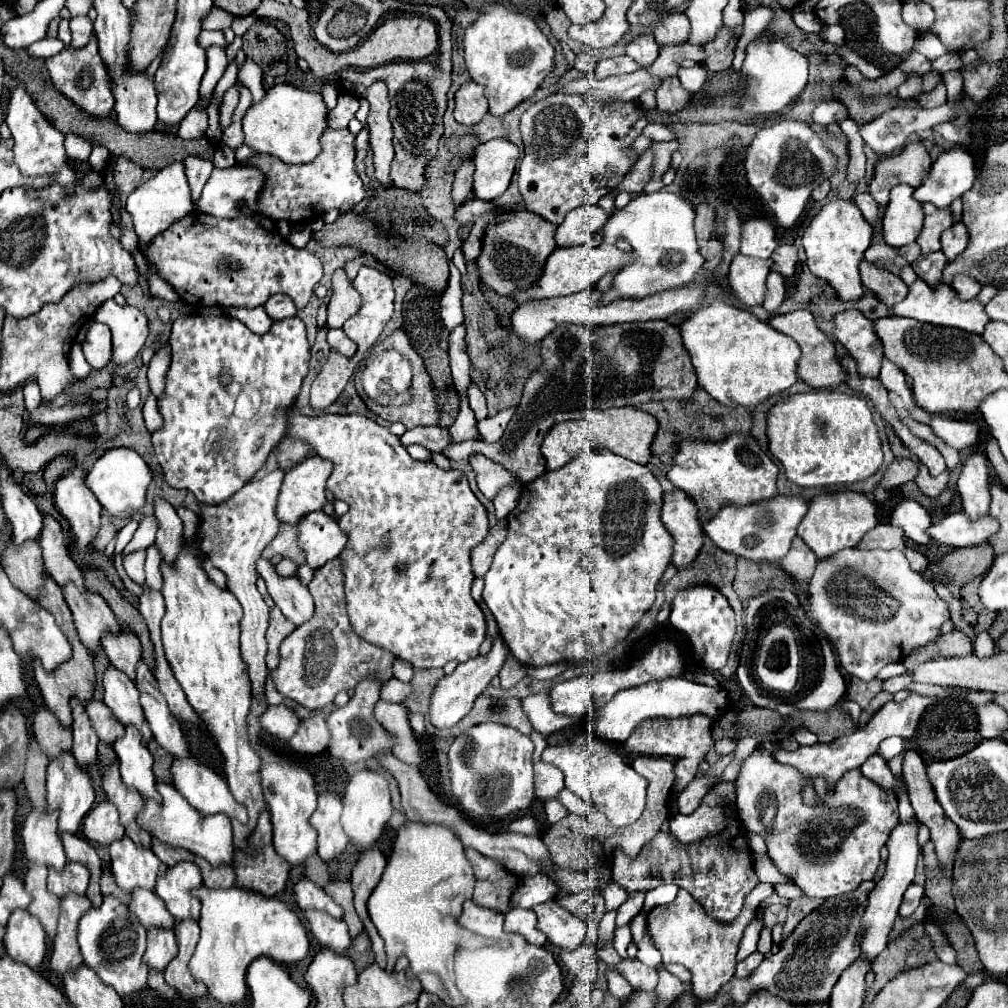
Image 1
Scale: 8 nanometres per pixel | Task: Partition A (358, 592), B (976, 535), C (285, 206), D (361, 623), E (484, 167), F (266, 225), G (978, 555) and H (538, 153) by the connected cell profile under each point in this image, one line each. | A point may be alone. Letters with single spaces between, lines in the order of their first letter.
A D
B
C
E
F
G
H

